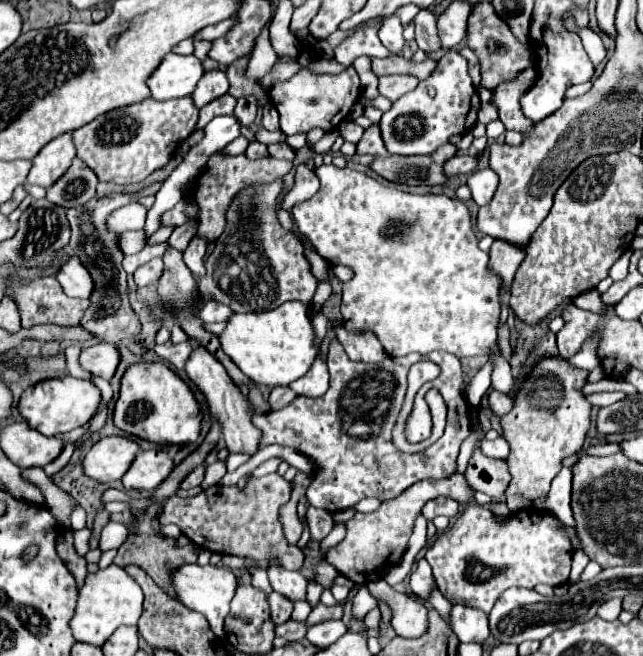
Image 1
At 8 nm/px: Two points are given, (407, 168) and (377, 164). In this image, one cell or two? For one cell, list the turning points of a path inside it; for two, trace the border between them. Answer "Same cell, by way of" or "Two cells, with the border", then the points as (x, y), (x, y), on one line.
Same cell, by way of (392, 168)

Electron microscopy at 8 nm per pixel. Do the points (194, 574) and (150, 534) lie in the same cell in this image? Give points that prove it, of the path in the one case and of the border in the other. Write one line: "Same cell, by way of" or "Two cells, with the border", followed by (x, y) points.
Two cells, with the border (175, 596), (173, 585), (170, 581), (170, 573), (174, 572), (174, 569), (182, 568), (184, 565), (197, 563)

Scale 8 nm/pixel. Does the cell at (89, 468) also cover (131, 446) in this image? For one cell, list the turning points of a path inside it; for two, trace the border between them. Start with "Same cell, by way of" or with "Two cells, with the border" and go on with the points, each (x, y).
Same cell, by way of (111, 462)

